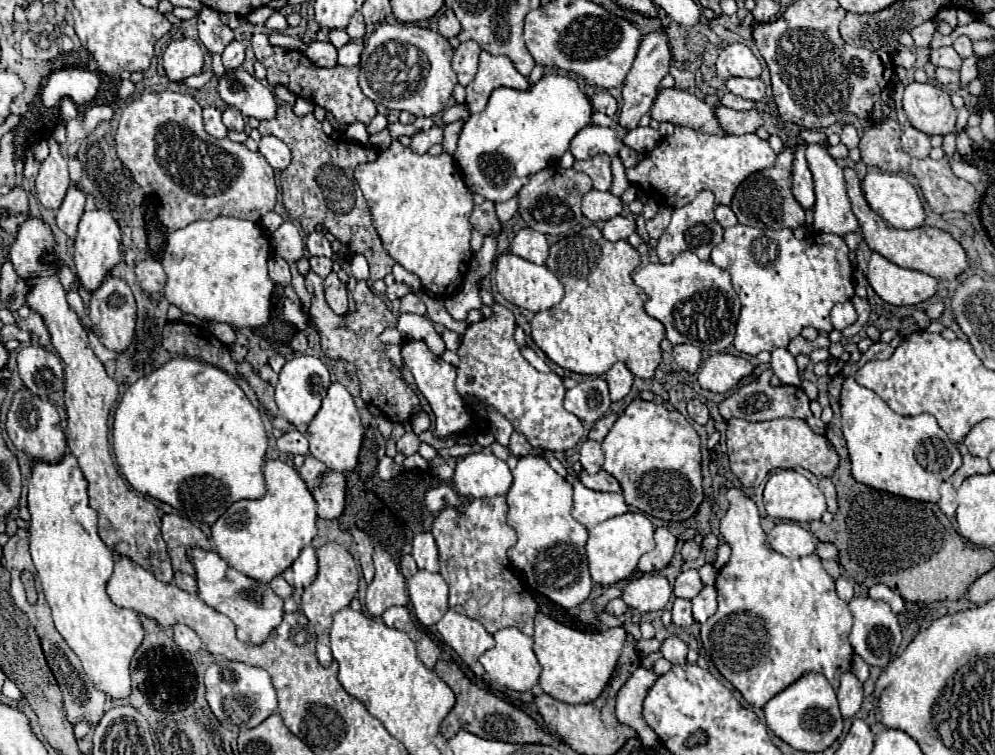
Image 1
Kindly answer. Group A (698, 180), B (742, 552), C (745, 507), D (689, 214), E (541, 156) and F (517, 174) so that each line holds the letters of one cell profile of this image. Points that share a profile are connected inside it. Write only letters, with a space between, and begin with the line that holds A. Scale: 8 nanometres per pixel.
A
B C
D
E F

